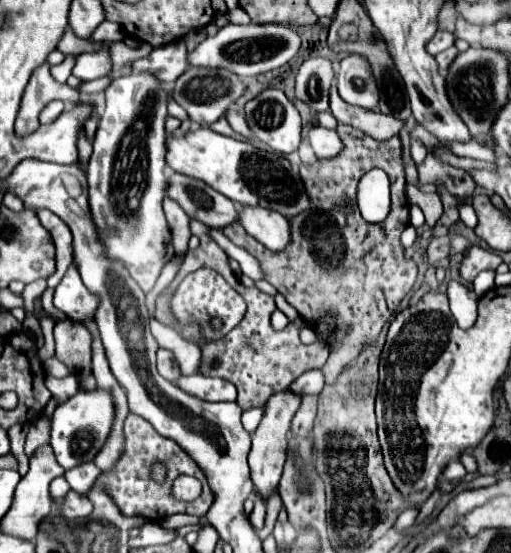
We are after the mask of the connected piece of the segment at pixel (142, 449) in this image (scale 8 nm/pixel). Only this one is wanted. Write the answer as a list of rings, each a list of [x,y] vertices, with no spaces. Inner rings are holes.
[[[141,417],[127,419],[127,423],[123,425],[123,439],[125,439],[125,449],[121,453],[121,459],[115,463],[113,471],[101,473],[101,477],[97,477],[97,481],[95,481],[95,485],[103,485],[105,491],[109,493],[109,497],[113,501],[117,501],[117,507],[121,509],[123,515],[145,517],[147,521],[157,521],[157,519],[165,519],[173,513],[189,513],[189,515],[203,517],[209,511],[209,507],[213,503],[213,493],[209,489],[209,483],[207,483],[203,471],[195,465],[195,461],[175,441],[171,441],[167,437],[159,437],[159,433],[155,429],[151,429],[151,425]],[[155,463],[163,463],[167,469],[163,483],[155,481],[149,473]],[[179,475],[195,475],[203,483],[203,493],[199,499],[195,499],[191,503],[183,503],[169,495],[171,483]]]

